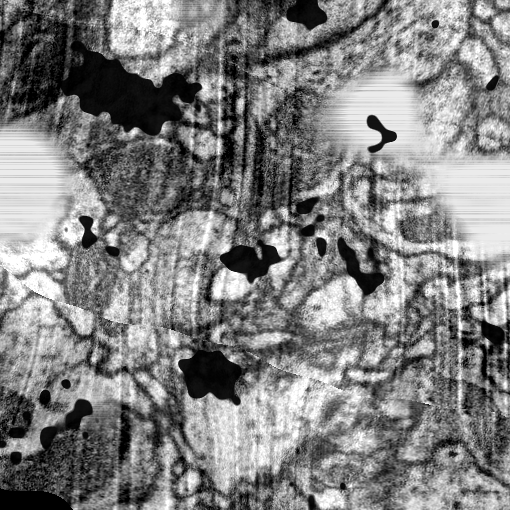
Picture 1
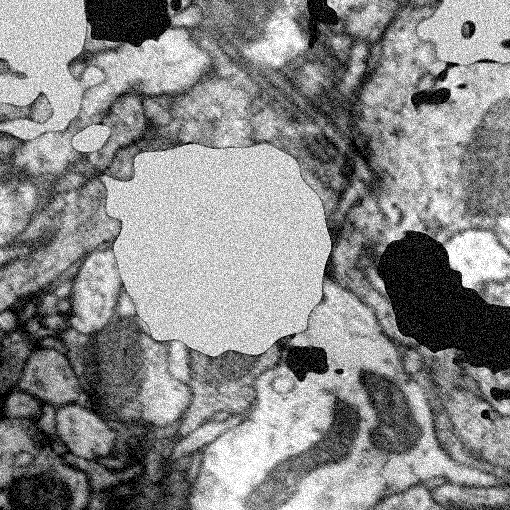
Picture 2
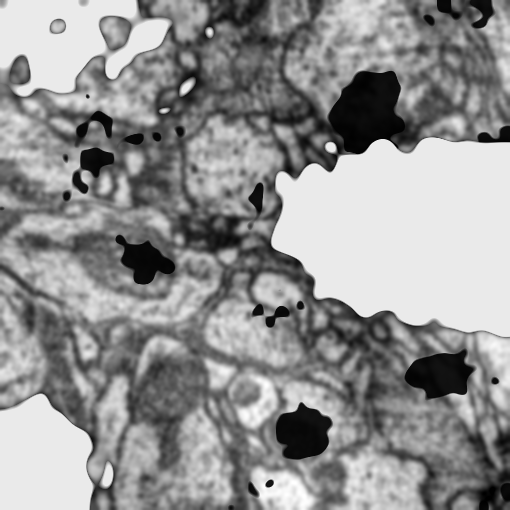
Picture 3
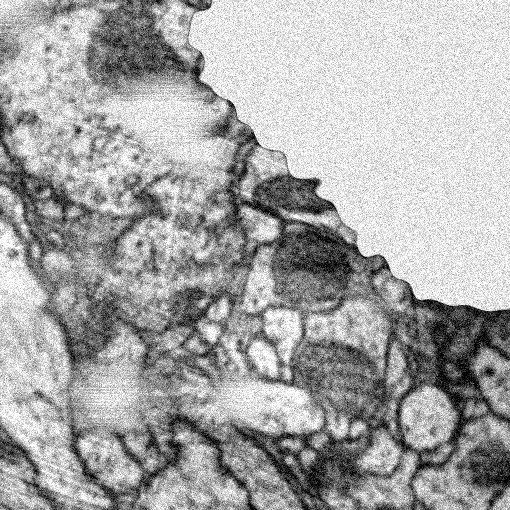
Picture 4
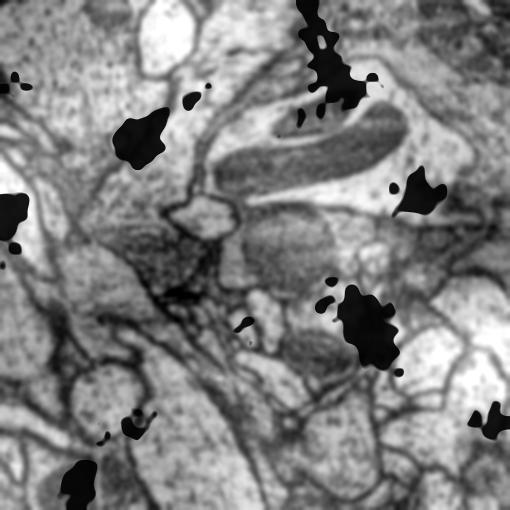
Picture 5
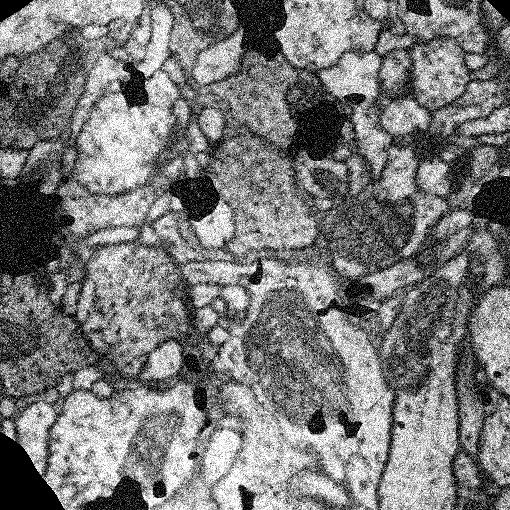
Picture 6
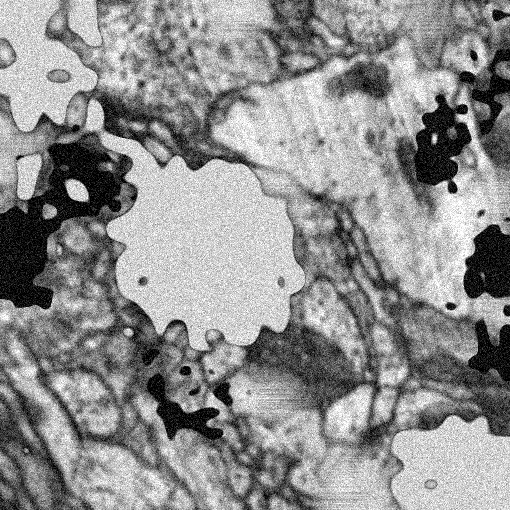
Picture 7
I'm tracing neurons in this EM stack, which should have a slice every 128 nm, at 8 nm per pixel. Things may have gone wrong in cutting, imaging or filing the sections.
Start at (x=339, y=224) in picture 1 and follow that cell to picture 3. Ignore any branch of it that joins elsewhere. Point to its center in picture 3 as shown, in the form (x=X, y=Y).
(x=232, y=172)

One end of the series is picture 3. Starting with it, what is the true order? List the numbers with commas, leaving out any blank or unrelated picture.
3, 6, 1, 7, 2, 4, 5

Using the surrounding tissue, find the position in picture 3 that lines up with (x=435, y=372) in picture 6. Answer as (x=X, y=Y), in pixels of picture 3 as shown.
(x=19, y=345)

